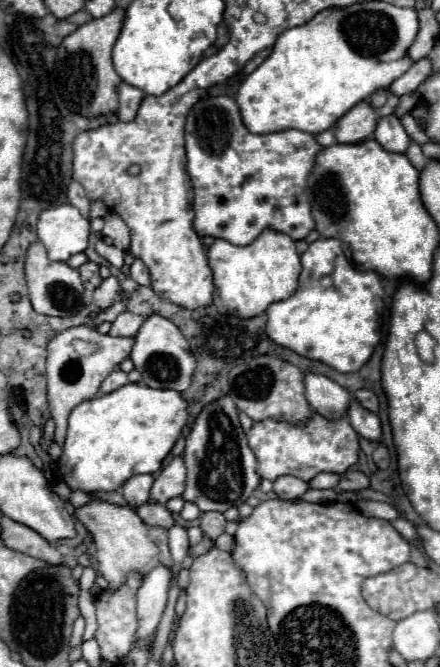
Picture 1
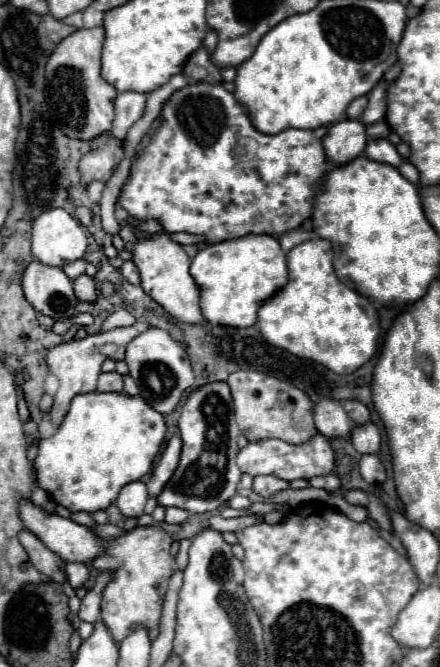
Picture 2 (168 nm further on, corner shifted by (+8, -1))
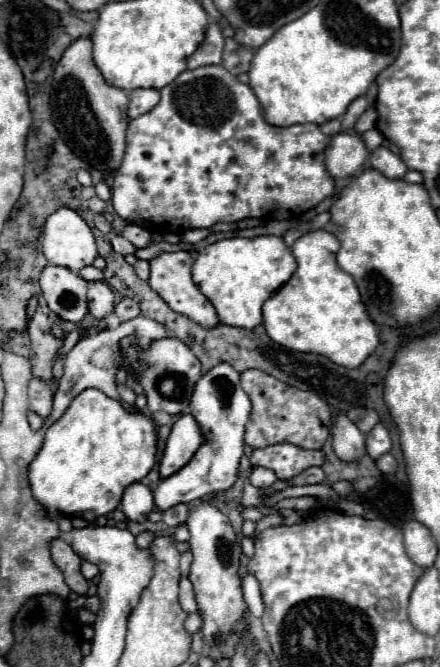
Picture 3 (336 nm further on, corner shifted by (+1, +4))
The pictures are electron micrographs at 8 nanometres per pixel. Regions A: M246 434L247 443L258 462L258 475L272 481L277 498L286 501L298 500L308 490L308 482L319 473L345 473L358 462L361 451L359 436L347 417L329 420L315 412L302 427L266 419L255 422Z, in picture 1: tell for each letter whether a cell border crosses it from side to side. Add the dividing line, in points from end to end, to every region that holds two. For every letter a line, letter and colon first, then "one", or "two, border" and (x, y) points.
A: two, border (272, 481), (280, 475), (290, 474), (307, 482)

